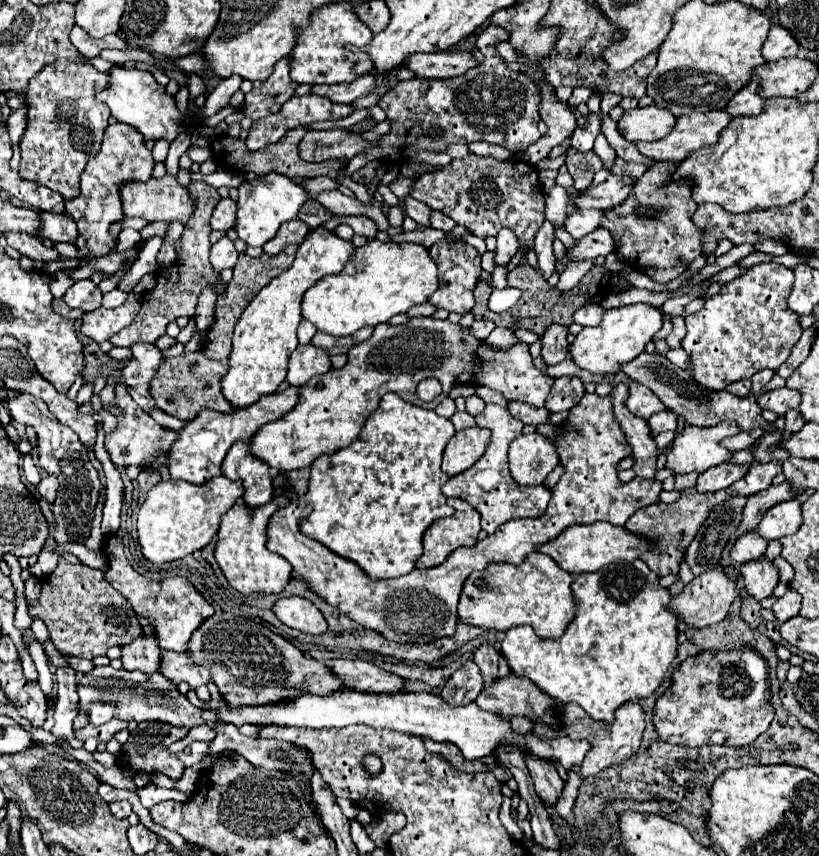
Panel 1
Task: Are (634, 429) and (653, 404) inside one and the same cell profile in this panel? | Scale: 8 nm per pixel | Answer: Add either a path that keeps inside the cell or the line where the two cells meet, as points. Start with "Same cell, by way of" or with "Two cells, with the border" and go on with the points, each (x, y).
Two cells, with the border (629, 386), (629, 396), (625, 401), (625, 405), (633, 415), (648, 421)

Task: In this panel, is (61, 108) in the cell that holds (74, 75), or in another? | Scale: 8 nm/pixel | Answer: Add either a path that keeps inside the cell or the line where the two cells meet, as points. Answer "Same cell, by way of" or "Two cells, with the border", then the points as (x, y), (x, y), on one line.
Same cell, by way of (68, 92)

